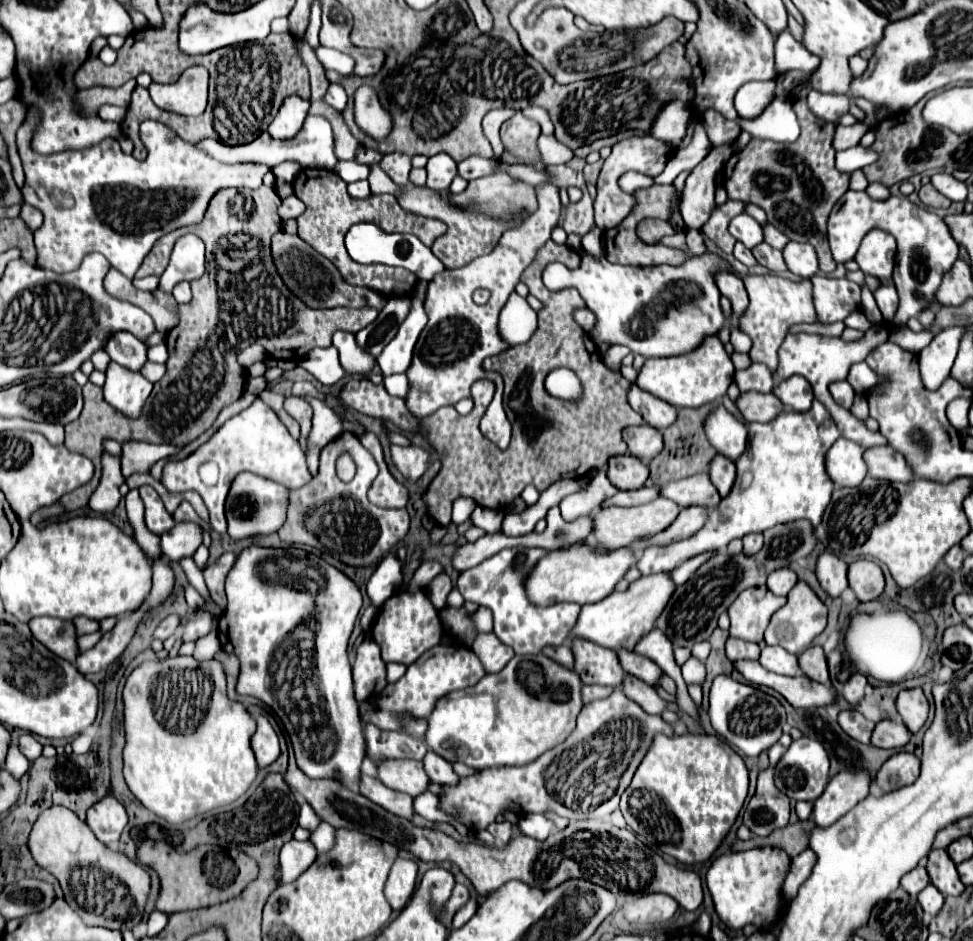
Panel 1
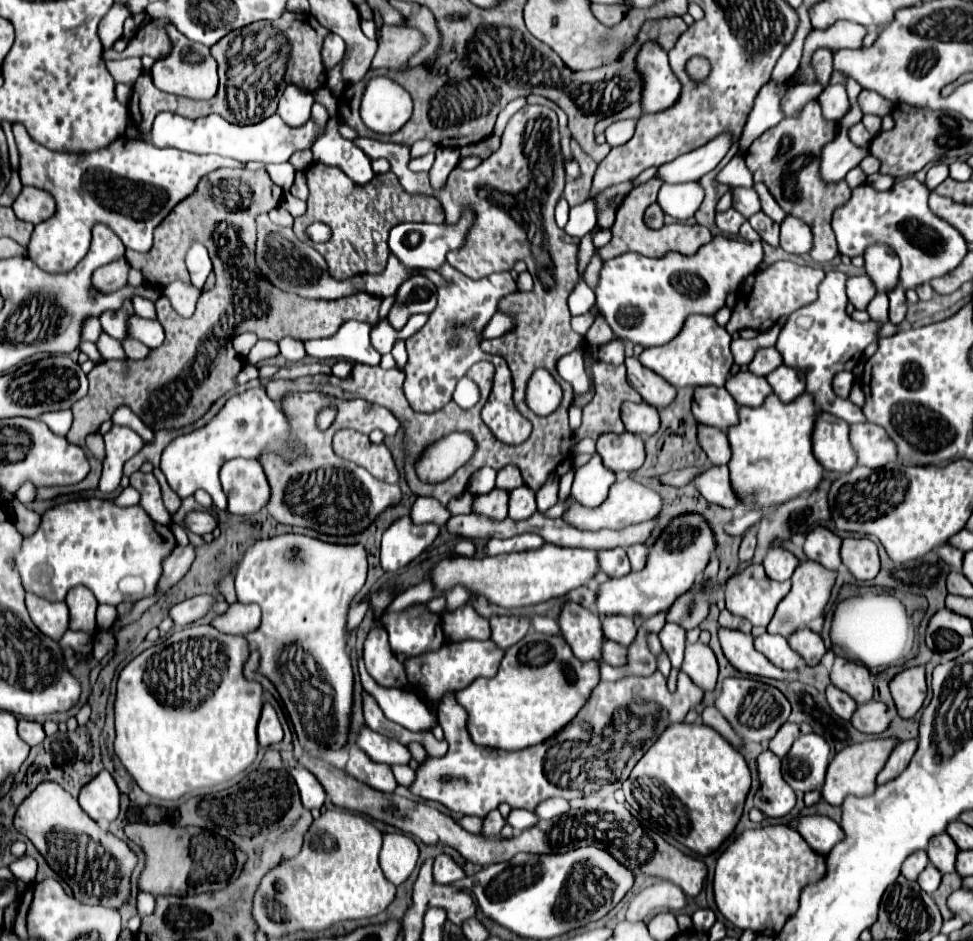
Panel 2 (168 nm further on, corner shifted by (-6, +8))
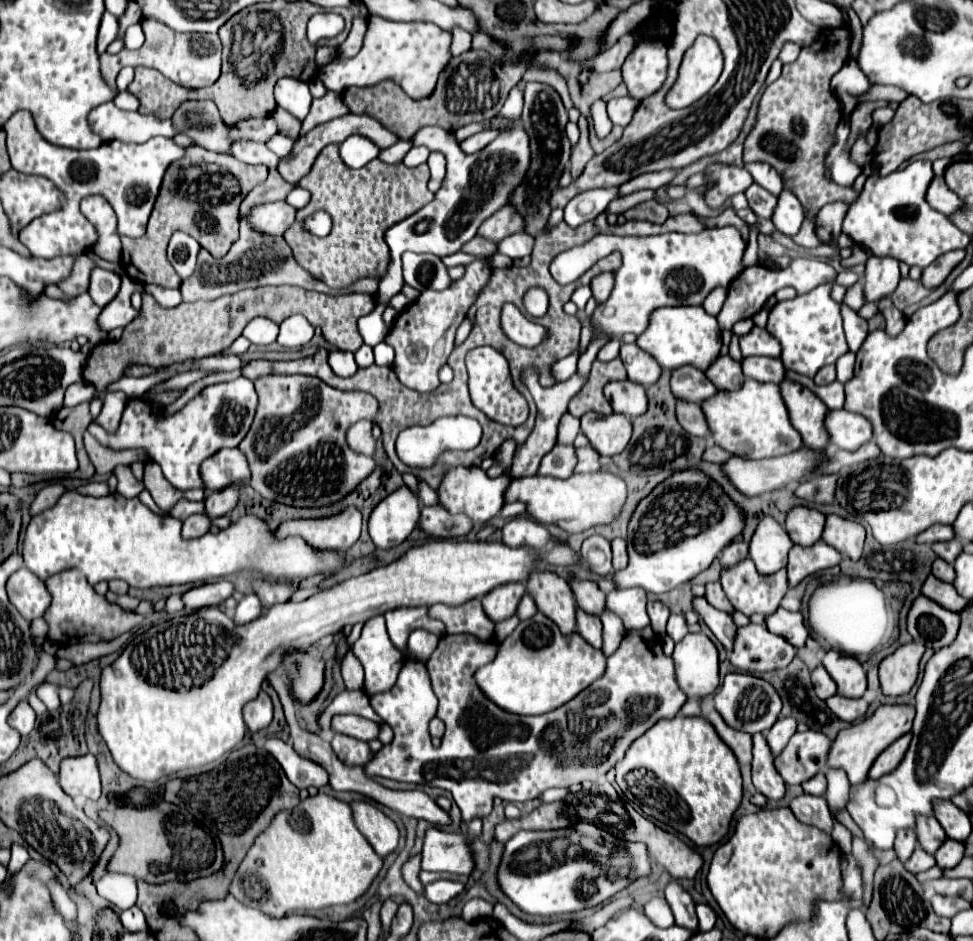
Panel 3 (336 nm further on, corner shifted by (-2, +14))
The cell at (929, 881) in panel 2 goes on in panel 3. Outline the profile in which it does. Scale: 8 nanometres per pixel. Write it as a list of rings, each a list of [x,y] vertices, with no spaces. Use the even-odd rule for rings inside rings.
[[[920,846],[914,850],[914,856],[910,856],[910,860],[906,860],[906,870],[912,872],[912,874],[918,874],[918,872],[924,872],[928,868],[932,868],[936,864],[934,856],[930,856],[928,852],[924,852]]]

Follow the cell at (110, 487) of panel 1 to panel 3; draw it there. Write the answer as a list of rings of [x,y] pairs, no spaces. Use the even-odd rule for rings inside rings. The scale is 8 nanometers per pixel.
[[[244,376],[206,386],[198,396],[194,396],[184,408],[174,412],[172,416],[166,416],[158,404],[150,404],[146,398],[130,398],[120,428],[113,433],[106,432],[101,426],[92,421],[87,430],[102,446],[108,446],[112,450],[138,450],[144,448],[146,456],[160,464],[166,480],[178,488],[178,490],[190,490],[190,488],[202,488],[200,478],[200,462],[214,452],[218,452],[224,446],[238,446],[240,440],[250,430],[250,424],[254,420],[258,396],[254,390],[254,384],[246,380]]]

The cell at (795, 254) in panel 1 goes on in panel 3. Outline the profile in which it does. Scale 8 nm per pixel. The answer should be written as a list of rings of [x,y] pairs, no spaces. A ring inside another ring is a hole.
[[[784,188],[778,196],[778,204],[774,208],[772,222],[774,222],[776,230],[784,232],[786,236],[794,236],[804,222],[802,204],[798,202],[798,198],[788,188]]]

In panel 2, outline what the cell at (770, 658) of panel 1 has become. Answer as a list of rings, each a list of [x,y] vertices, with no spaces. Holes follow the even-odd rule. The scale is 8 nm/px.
[[[762,634],[754,640],[754,646],[758,652],[762,652],[770,662],[774,662],[782,670],[796,670],[802,664],[802,658],[798,652],[794,652],[786,638]]]

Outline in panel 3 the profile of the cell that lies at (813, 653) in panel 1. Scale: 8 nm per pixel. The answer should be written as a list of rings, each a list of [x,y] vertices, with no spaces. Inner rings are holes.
[[[778,608],[778,612],[766,616],[766,628],[786,638],[792,646],[804,646],[806,638],[810,636],[810,630],[806,628],[802,614],[784,608]]]

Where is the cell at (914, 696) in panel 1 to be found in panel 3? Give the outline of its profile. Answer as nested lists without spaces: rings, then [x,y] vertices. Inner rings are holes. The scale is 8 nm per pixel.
[[[908,642],[898,646],[896,652],[888,654],[880,662],[880,684],[882,692],[888,696],[906,694],[918,676],[918,662],[924,654],[924,644]]]

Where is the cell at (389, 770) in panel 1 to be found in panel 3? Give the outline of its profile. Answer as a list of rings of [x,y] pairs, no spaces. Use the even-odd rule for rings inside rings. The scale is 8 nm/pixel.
[[[354,714],[332,716],[332,730],[342,732],[346,736],[354,736],[364,742],[378,738],[378,724],[372,720],[366,720],[362,716],[354,716]]]

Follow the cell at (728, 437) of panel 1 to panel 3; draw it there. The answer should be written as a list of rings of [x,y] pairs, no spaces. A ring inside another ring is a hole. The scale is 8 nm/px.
[[[690,364],[686,368],[676,368],[672,372],[670,388],[676,398],[696,402],[696,404],[716,394],[716,388],[714,384],[710,384],[706,374],[698,372],[698,368],[690,368]]]

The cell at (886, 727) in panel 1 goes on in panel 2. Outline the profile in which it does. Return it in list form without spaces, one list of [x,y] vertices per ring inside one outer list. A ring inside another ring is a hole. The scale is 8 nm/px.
[[[882,702],[860,704],[852,716],[852,726],[864,734],[882,734],[888,730],[892,718],[888,714],[888,706]]]

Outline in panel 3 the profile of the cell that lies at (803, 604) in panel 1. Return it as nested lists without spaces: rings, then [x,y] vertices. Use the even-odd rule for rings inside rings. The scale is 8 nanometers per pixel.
[[[818,540],[818,544],[812,544],[810,548],[802,548],[794,544],[788,558],[788,584],[796,586],[802,578],[810,576],[812,572],[832,568],[840,560],[842,554],[836,548],[830,548],[822,540]]]

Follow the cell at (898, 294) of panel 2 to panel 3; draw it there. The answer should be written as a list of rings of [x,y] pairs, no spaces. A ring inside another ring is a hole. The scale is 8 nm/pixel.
[[[884,298],[884,300],[880,300],[878,302],[878,310],[884,314],[884,318],[886,318],[886,334],[888,336],[898,336],[902,330],[904,330],[904,326],[906,326],[906,318],[904,318],[904,314],[898,310],[898,308],[894,308],[892,306],[892,302],[890,302],[890,298]]]

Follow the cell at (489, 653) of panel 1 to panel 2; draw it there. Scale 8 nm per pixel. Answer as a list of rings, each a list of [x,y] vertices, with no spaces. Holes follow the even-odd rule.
[[[494,616],[490,618],[490,628],[490,640],[496,642],[500,650],[508,650],[526,636],[530,622],[524,616]]]

